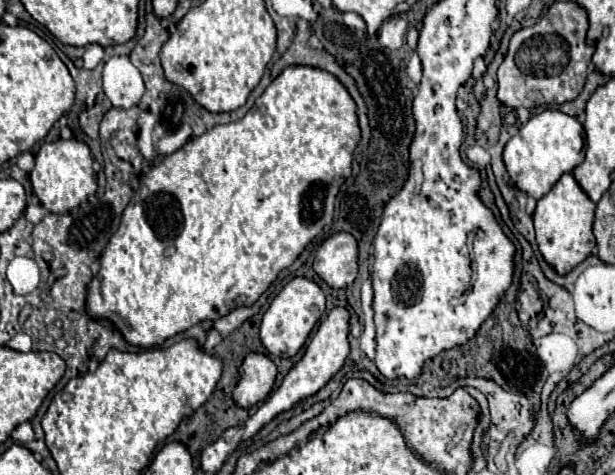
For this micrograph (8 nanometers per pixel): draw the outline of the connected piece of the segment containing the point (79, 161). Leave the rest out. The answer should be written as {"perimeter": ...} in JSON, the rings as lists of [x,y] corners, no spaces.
{"perimeter":[[[58,139],[54,143],[44,143],[36,153],[36,167],[30,171],[30,181],[34,193],[40,203],[50,213],[68,213],[88,199],[88,195],[96,193],[96,173],[92,169],[90,147],[84,141],[64,141]]]}

